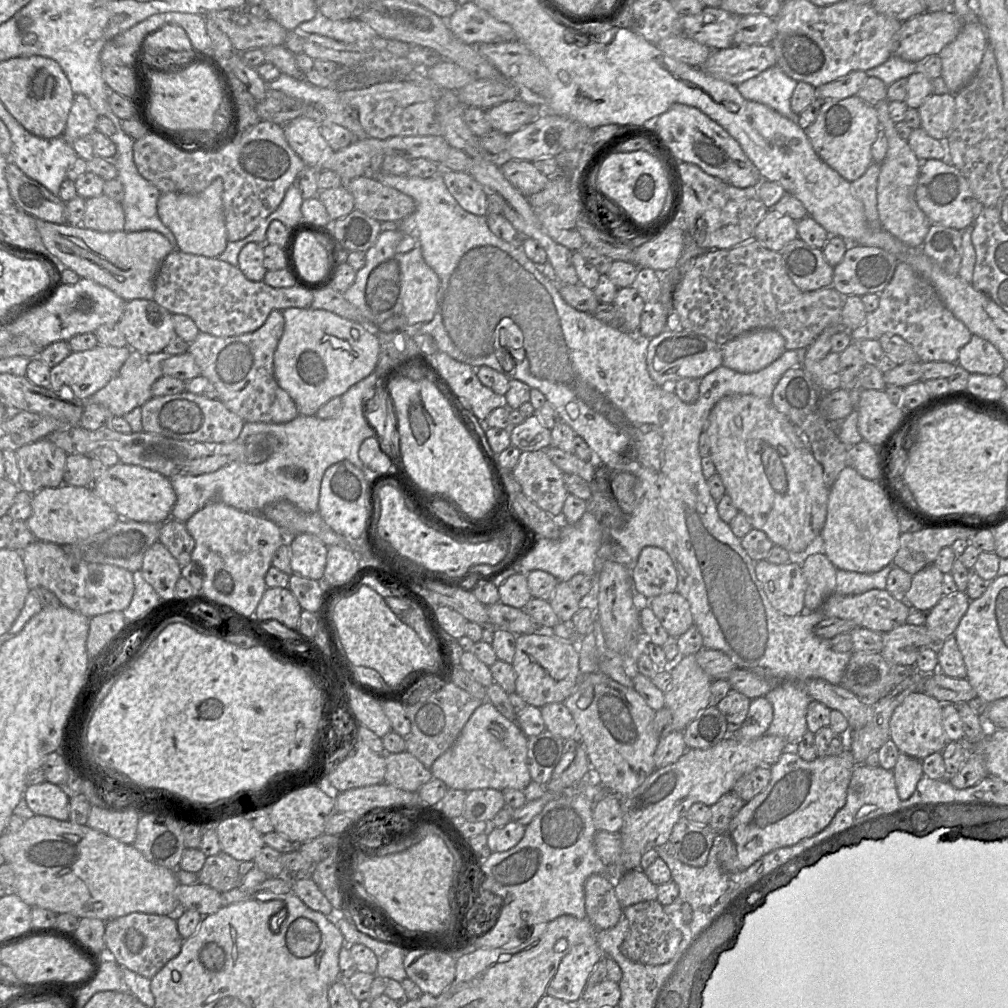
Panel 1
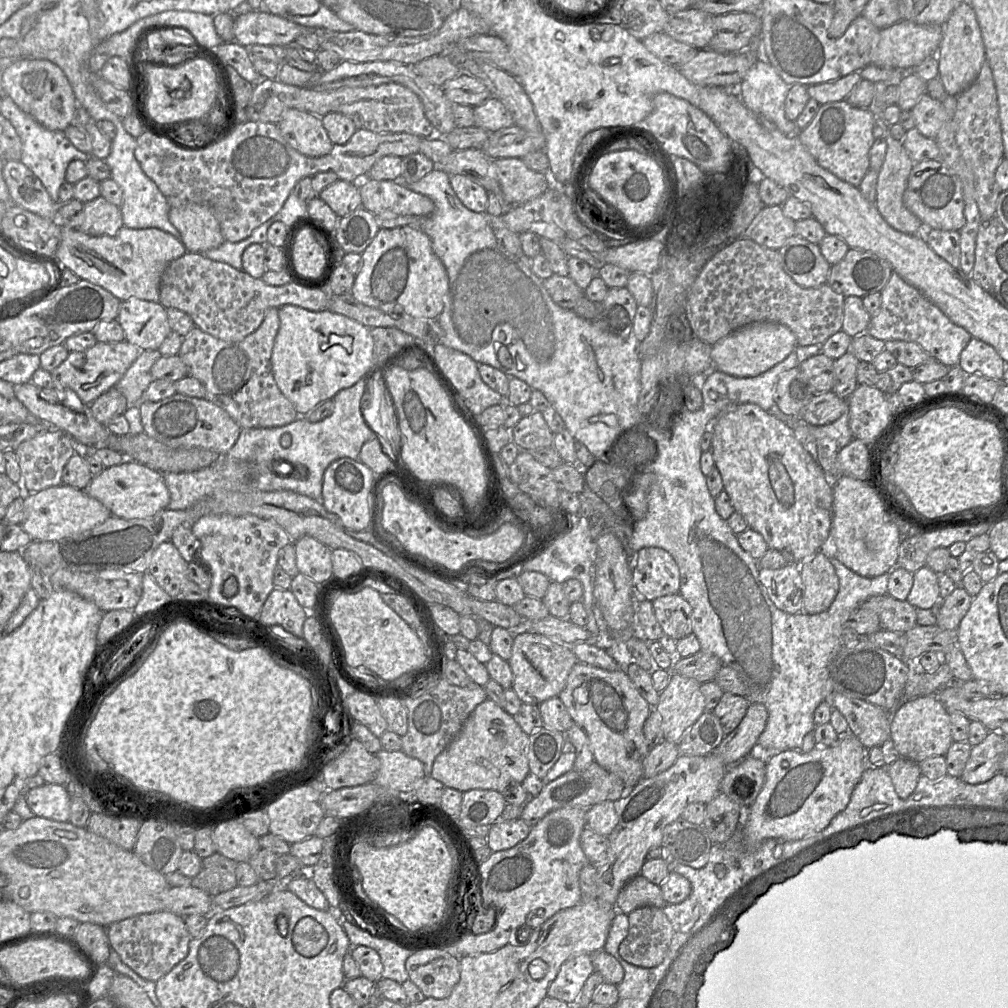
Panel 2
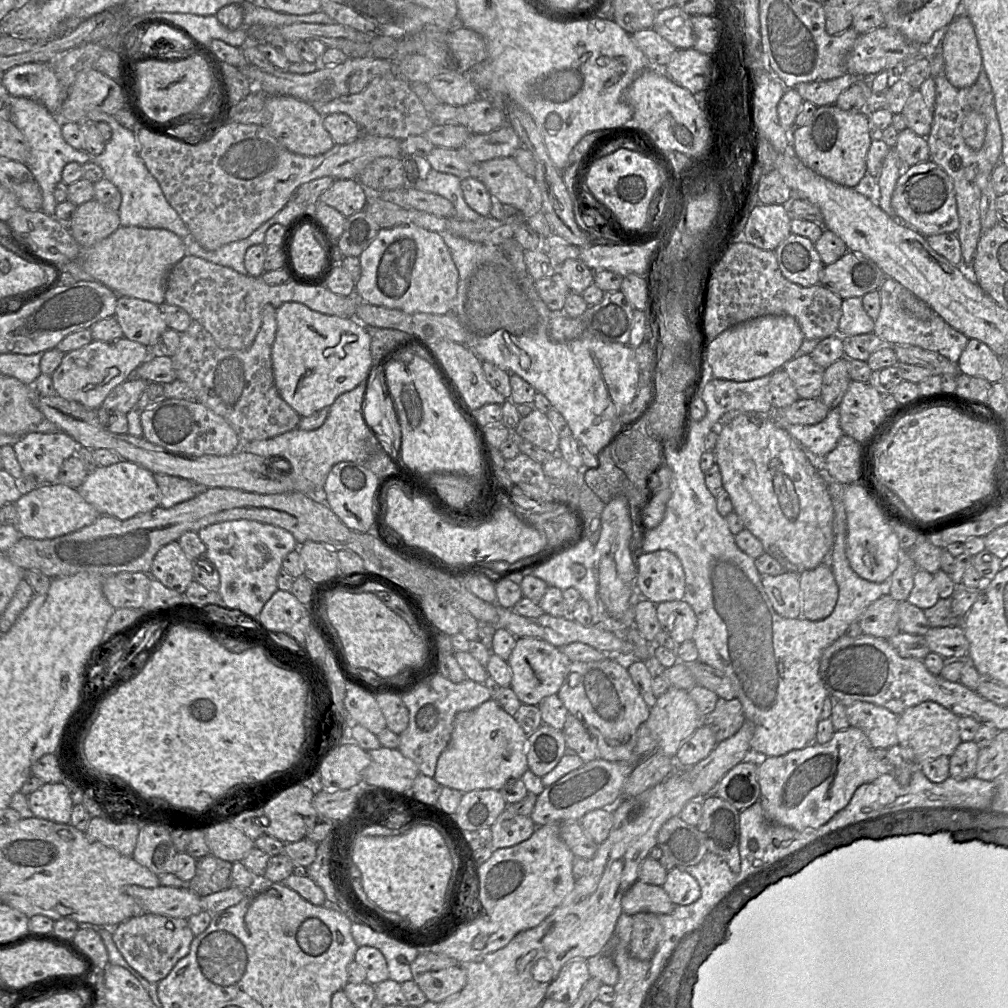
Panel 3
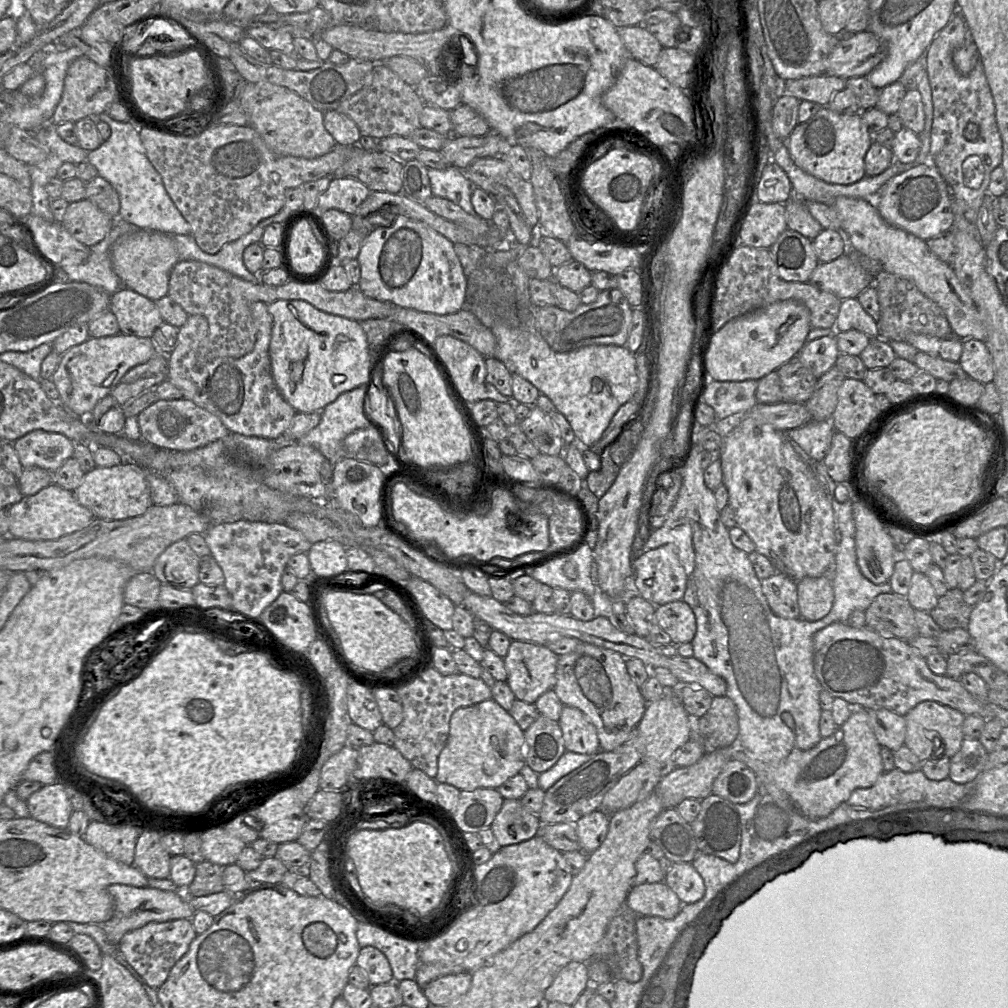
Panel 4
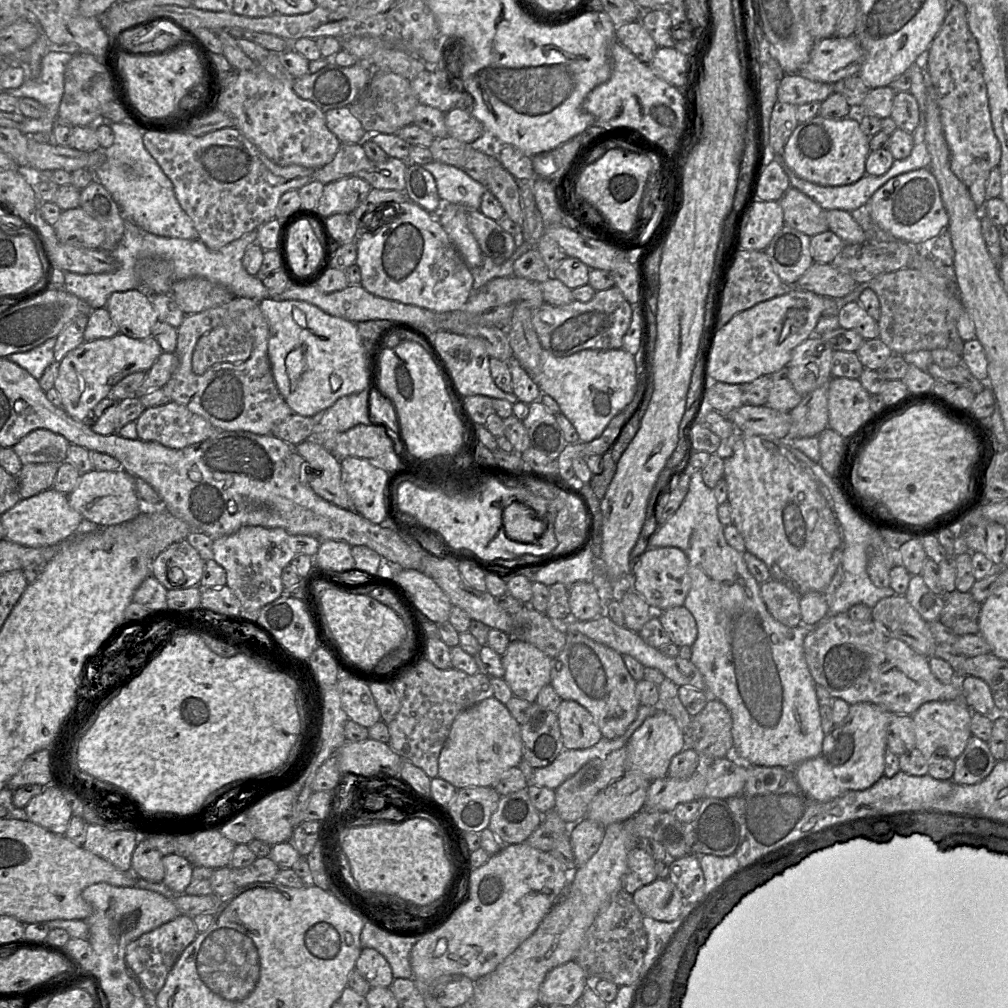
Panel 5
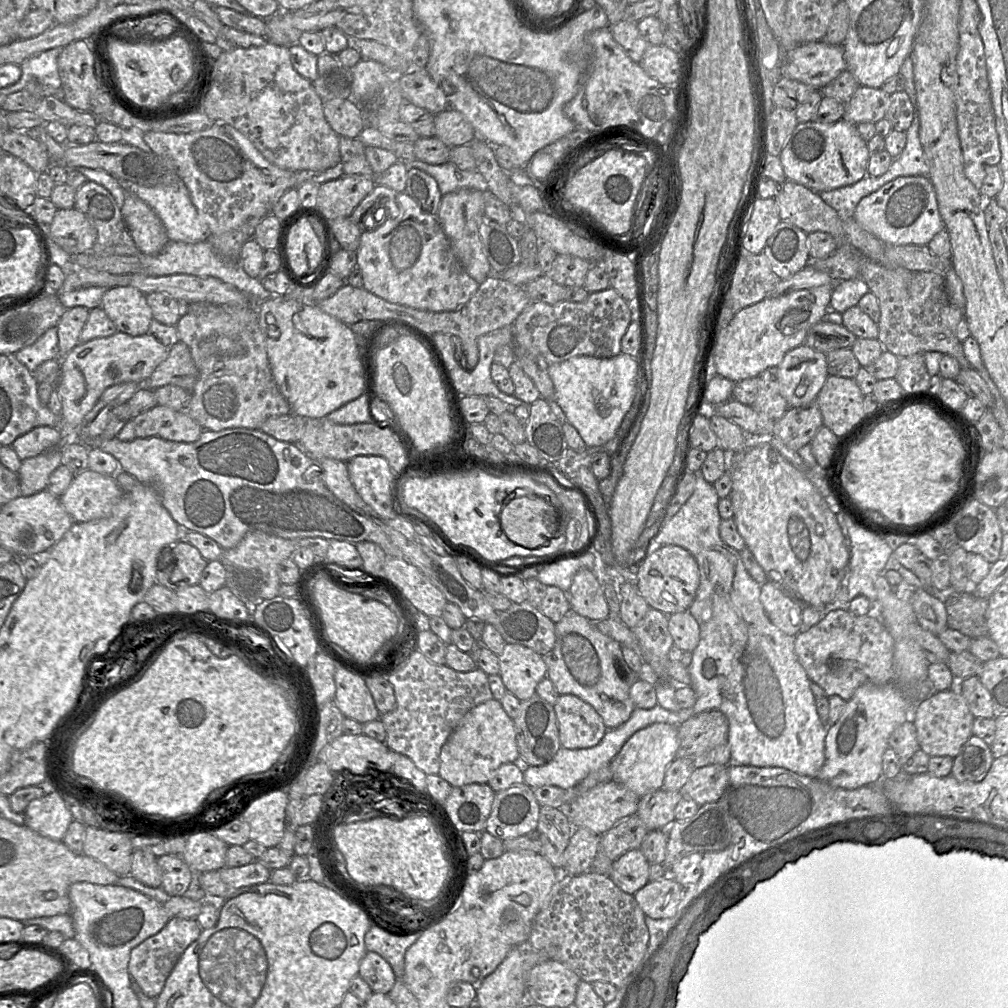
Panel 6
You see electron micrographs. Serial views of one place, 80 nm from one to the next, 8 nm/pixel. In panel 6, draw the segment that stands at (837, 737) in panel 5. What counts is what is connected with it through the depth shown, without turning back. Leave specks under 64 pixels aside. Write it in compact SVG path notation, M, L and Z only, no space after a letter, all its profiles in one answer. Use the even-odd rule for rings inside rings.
M865 683L846 702L840 718L828 727L825 763L816 778L832 787L857 789L883 778L883 755L891 733L907 721L916 704L894 685Z

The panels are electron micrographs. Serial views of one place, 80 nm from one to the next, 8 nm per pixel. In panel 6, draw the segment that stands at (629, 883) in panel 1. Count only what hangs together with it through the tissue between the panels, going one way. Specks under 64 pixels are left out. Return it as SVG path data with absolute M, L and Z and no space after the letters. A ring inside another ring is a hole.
M668 873L649 881L634 894L635 900L645 916L653 919L673 917L682 897L682 886Z

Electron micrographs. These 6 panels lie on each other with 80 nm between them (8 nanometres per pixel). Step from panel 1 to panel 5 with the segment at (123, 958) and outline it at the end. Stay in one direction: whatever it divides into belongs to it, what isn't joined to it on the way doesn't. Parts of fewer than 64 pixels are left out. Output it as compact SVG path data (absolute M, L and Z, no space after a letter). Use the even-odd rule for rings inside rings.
M179 915L130 942L126 947L125 962L137 974L142 983L157 994L164 986L169 972L183 951L194 941L198 933L192 917Z

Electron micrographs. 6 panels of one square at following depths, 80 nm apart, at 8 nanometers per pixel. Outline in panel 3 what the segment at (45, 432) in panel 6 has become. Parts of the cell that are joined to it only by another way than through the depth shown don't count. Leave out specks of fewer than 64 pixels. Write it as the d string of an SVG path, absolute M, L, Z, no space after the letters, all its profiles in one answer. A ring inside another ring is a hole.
M65 432L28 433L13 445L17 460L25 479L35 479L38 484L57 483L60 469L65 460L77 453L79 445Z

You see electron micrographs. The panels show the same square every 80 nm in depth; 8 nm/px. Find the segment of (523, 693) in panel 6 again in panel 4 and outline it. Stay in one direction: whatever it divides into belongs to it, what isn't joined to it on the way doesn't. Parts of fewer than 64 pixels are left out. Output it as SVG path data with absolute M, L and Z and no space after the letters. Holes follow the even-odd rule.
M512 640L507 655L503 658L507 671L507 684L515 698L528 704L534 704L537 699L556 684L556 667L559 655L547 646L533 642Z

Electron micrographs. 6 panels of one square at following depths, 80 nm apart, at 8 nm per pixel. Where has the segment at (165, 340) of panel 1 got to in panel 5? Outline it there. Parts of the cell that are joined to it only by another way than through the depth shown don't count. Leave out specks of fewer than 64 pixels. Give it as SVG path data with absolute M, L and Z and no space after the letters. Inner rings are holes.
M142 288L112 293L105 307L118 326L119 332L133 339L144 339L151 336L154 325L159 321L150 295Z

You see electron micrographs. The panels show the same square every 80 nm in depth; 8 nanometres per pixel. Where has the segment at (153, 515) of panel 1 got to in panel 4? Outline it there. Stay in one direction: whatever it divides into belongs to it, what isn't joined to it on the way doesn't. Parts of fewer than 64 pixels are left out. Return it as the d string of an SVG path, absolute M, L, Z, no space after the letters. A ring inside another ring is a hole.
M122 462L112 467L95 467L84 475L80 486L73 491L76 500L88 508L94 518L123 520L142 515L153 505L146 469L133 463Z

